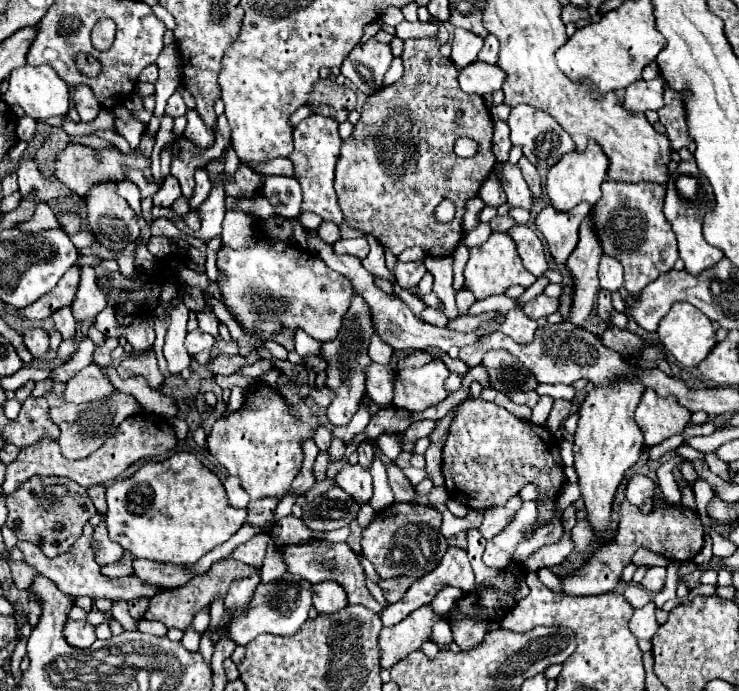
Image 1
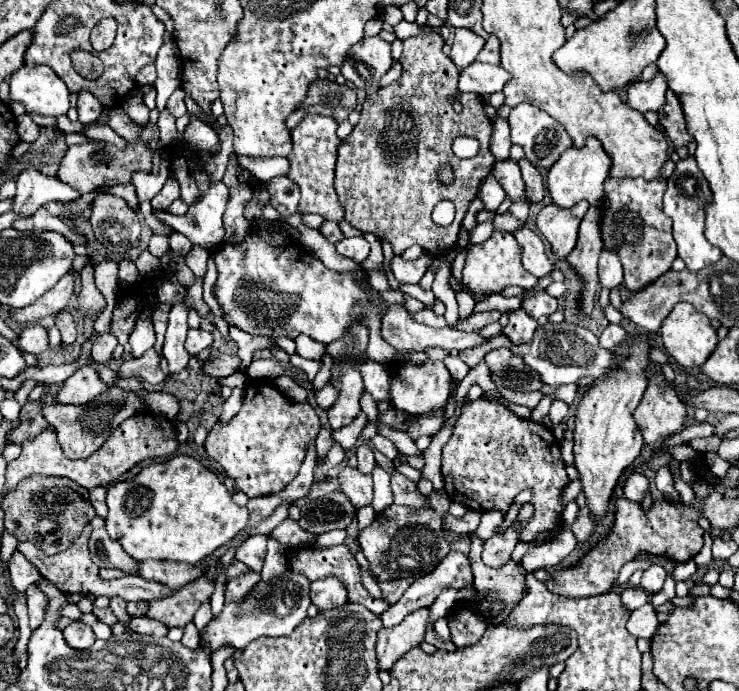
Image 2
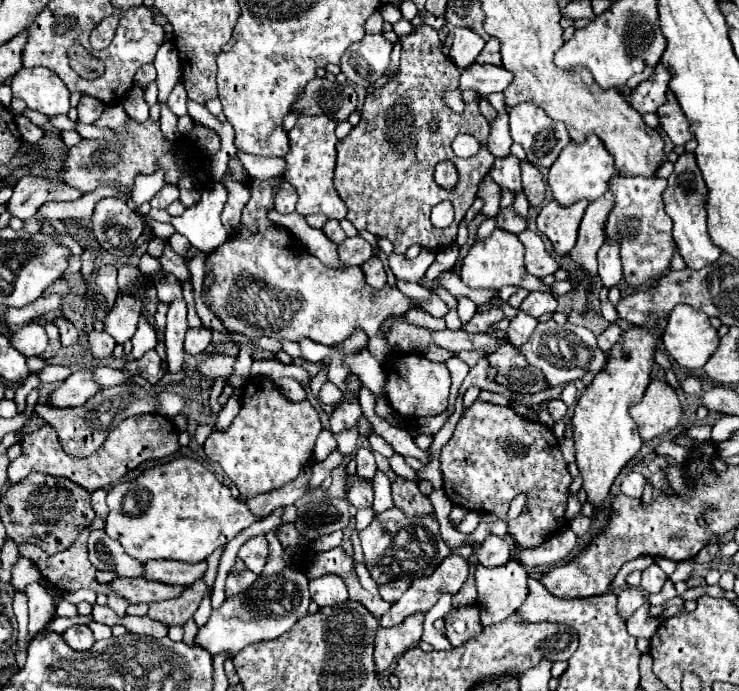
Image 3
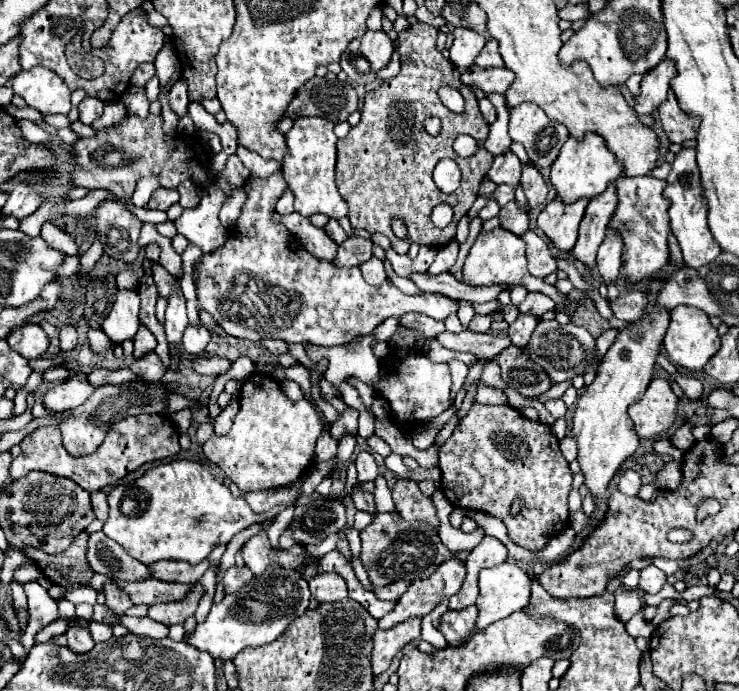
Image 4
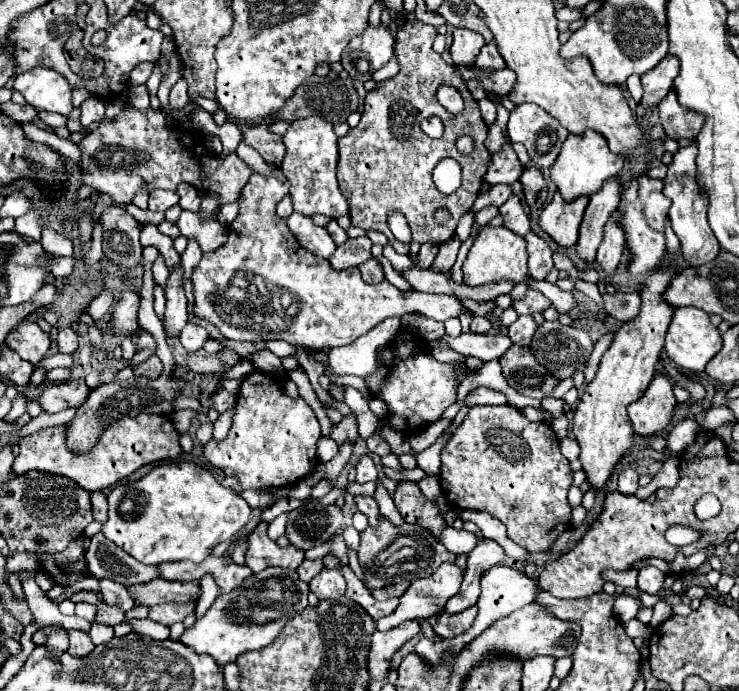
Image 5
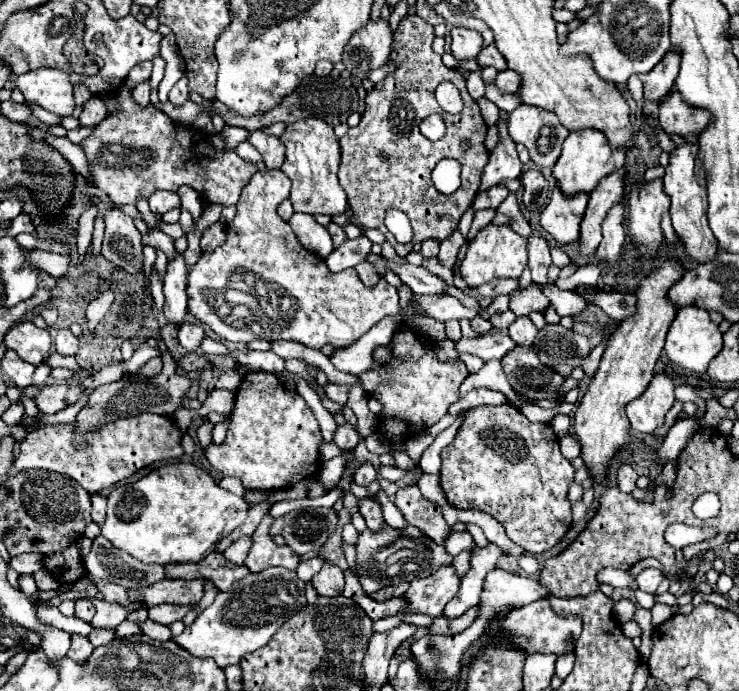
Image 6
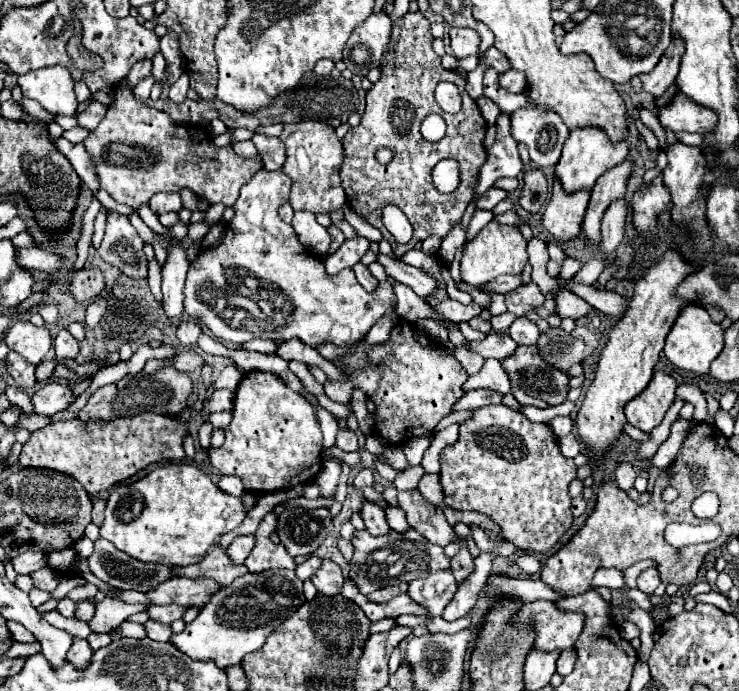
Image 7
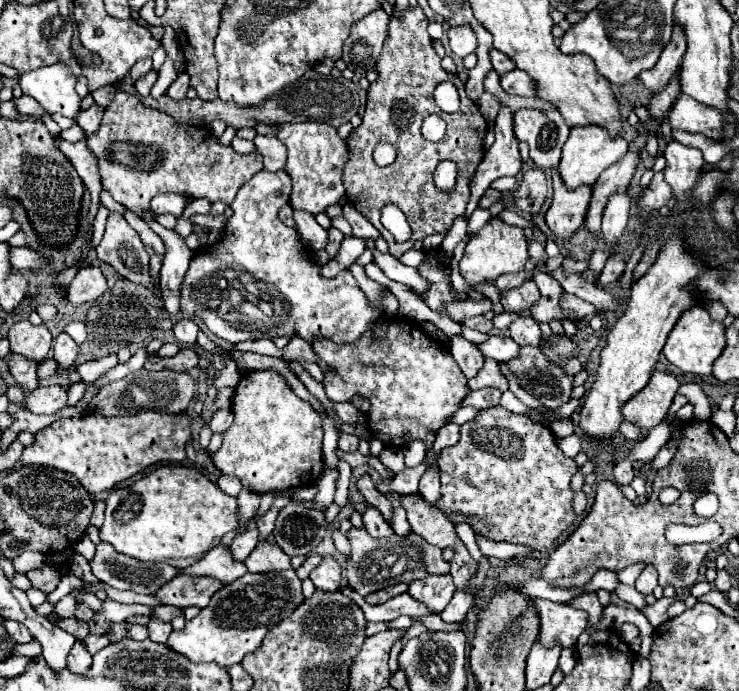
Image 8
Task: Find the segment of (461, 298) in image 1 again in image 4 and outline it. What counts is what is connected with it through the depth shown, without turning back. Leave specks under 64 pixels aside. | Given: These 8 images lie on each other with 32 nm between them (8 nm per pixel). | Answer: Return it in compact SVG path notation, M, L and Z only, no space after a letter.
M466 300L458 302L458 318L460 318L460 322L462 322L464 328L470 324L470 320L474 318L474 306L472 306L472 302L466 302Z

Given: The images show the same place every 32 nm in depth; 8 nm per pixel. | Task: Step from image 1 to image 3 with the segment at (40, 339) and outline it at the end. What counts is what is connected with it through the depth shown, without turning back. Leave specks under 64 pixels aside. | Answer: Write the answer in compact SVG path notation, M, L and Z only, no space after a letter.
M32 322L32 324L26 324L24 328L20 328L10 338L10 342L24 356L40 356L48 346L48 336L46 336L44 326Z

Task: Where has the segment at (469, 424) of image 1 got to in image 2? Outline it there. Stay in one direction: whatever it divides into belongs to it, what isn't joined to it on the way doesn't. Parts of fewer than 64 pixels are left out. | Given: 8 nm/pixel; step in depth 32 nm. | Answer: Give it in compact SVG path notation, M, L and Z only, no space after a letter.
M490 400L464 402L452 428L452 436L442 448L444 490L450 500L466 508L506 510L510 500L524 488L534 490L534 518L520 528L520 540L532 542L538 532L562 522L562 488L568 484L564 460L552 430L532 420L514 416L506 406Z

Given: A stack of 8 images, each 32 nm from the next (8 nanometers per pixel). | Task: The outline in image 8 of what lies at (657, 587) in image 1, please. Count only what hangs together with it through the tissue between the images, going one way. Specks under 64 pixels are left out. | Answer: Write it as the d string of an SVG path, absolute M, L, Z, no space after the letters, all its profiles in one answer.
M646 566L642 574L636 578L636 588L642 594L652 594L652 590L658 586L658 572L654 566Z

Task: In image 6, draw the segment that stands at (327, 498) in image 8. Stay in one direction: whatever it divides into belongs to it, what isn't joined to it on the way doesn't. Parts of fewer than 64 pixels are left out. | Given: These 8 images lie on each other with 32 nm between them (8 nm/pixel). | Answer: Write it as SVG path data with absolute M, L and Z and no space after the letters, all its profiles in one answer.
M342 450L342 456L336 456L328 462L322 462L322 472L320 472L320 480L324 482L324 486L328 490L332 490L338 482L338 478L342 476L344 472L344 466L346 466L346 454L350 454L350 450Z

